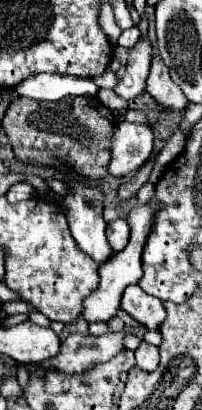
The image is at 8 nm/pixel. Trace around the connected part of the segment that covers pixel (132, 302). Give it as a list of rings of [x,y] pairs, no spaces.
[[[129,285],[125,289],[121,299],[121,309],[127,311],[135,321],[145,325],[149,331],[157,331],[167,317],[163,303],[153,295],[143,293],[139,285]]]

